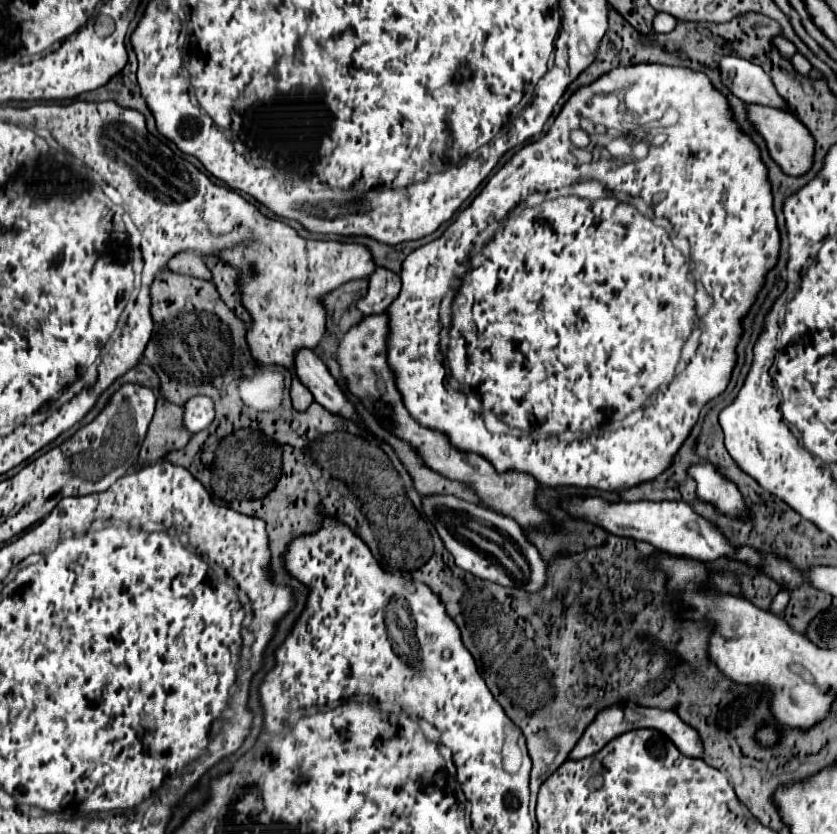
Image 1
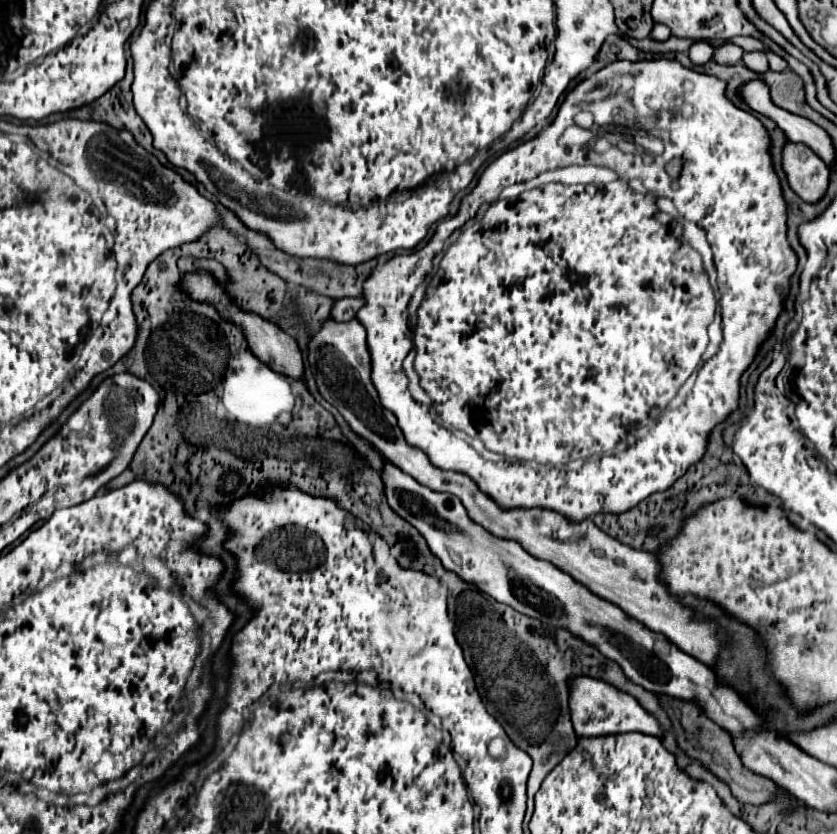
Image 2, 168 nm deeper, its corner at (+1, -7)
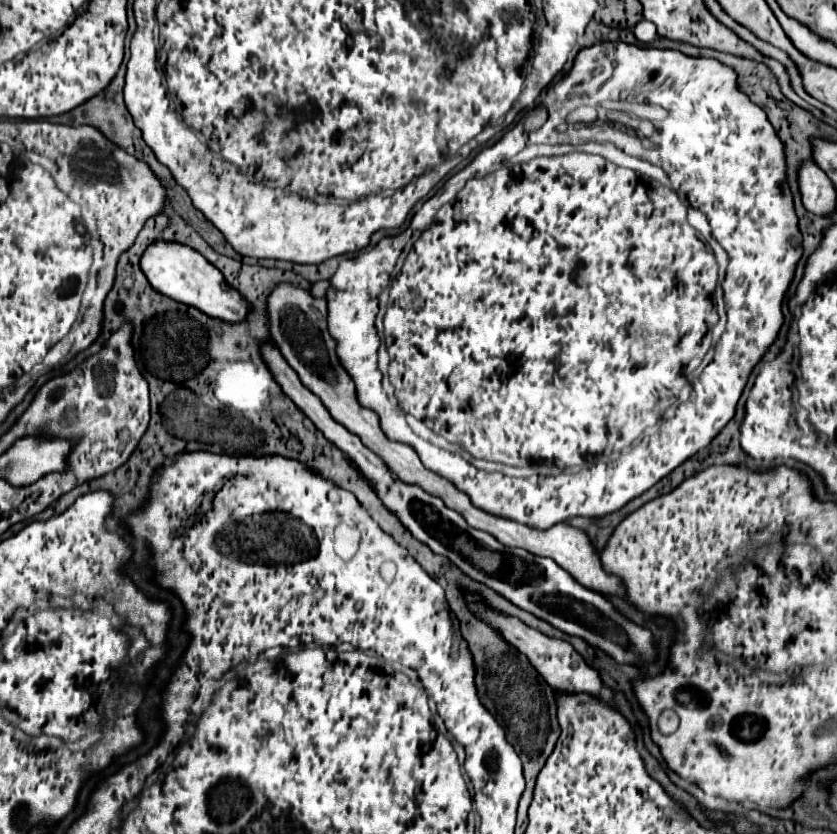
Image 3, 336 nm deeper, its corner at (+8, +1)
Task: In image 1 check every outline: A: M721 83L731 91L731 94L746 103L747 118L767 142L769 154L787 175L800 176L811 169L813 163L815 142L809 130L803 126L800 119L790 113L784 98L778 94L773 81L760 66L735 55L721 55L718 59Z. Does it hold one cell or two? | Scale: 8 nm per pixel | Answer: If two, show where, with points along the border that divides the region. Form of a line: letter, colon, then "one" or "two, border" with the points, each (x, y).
A: two, border (746, 103), (752, 102), (788, 110)

